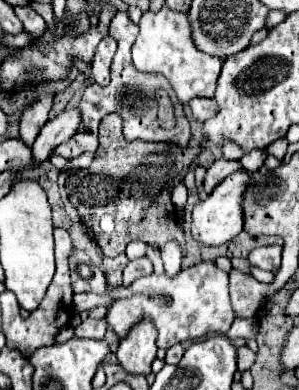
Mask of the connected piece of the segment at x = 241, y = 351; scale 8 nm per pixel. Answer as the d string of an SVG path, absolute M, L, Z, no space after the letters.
M242 346L237 351L237 369L240 372L249 370L256 360L256 354L248 347Z

